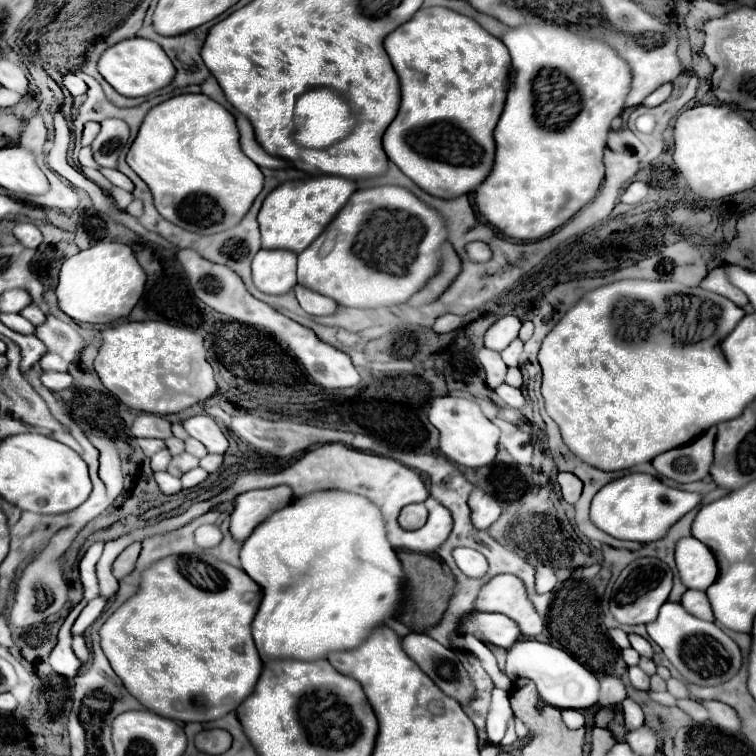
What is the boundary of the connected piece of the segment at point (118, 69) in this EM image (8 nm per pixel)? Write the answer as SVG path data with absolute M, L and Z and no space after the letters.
M129 38L107 48L101 54L99 72L119 94L133 98L133 96L147 96L155 90L165 88L175 76L175 66L169 62L169 56L161 50L161 46L157 46L157 42L143 38Z

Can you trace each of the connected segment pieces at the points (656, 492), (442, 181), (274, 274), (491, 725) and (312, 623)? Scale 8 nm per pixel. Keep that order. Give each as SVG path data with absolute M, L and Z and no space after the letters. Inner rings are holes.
M627 474L617 478L601 488L591 502L589 518L591 522L619 540L637 540L637 542L653 542L667 534L667 530L689 510L693 510L701 502L701 494L683 492L677 488L669 488L661 484L657 478L649 474Z
M435 6L417 10L417 14L409 22L393 30L385 38L385 52L389 54L391 64L401 82L399 112L383 134L383 150L387 152L389 160L395 162L405 176L409 176L421 190L425 190L431 196L449 200L473 192L487 178L493 164L493 130L497 126L497 118L501 116L501 108L505 106L511 72L511 56L507 46L499 38L483 30L469 16L461 16L449 8ZM415 130L421 130L421 146L425 146L425 154L429 154L429 158L423 158L419 154L421 150L415 150ZM433 158L449 158L449 162L465 162L467 166L455 166L441 160L437 162Z
M259 250L251 262L253 282L261 292L287 294L297 284L297 254L289 250Z
M509 696L507 698L491 698L491 704L495 708L491 708L487 714L487 736L489 736L491 744L499 744L505 734L509 718L513 716L513 710L511 708L509 708L509 712L501 710L501 706L509 704Z
M321 490L321 492L307 494L305 498L293 500L285 510L277 510L277 514L271 514L265 522L261 522L261 526L257 526L257 530L243 544L243 548L241 548L241 566L263 588L263 600L261 600L257 616L253 620L253 640L255 640L255 646L257 646L259 656L261 656L263 662L267 662L271 658L319 660L319 658L325 658L329 652L357 648L361 642L365 642L365 638L375 628L379 628L379 626L387 624L389 620L397 618L401 608L403 608L403 602L405 602L403 582L407 580L407 574L403 570L403 564L401 564L397 552L389 546L389 542L385 538L381 512L367 498L361 498L361 496L349 494L349 492L341 492L341 490Z

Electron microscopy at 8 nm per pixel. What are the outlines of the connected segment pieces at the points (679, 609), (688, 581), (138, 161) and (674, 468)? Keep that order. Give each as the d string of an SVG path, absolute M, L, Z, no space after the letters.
M665 602L665 604L661 606L661 610L659 610L657 620L651 622L651 624L647 624L647 634L649 634L649 638L663 650L663 654L665 654L667 660L679 670L679 674L681 674L687 682L691 682L691 684L705 684L705 680L703 680L703 676L695 674L695 672L683 662L683 658L681 658L683 640L689 638L689 636L713 636L719 644L723 644L723 648L725 648L725 652L727 652L727 660L729 660L729 668L725 668L725 672L723 672L723 682L731 680L731 678L737 674L737 670L741 668L741 652L739 652L739 646L737 646L721 628L717 628L713 622L705 622L705 620L693 618L681 604Z
M693 536L681 538L675 548L675 562L681 582L687 588L707 590L717 578L717 562L711 550Z
M205 94L173 96L149 110L127 152L127 164L153 192L157 212L179 228L197 234L217 234L237 226L263 190L263 174L259 166L241 152L235 118Z
M713 426L703 436L699 436L695 442L659 454L653 460L655 470L661 476L667 476L681 484L703 480L709 474L709 466L713 462L715 432L717 430Z

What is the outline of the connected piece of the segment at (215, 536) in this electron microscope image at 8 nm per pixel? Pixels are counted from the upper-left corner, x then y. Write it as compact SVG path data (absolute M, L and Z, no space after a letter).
M207 524L207 526L201 526L201 528L197 528L197 532L195 532L195 542L197 542L197 546L201 546L201 548L215 548L219 542L223 540L223 534L221 534L221 530L219 530L219 526L215 526L215 524Z

